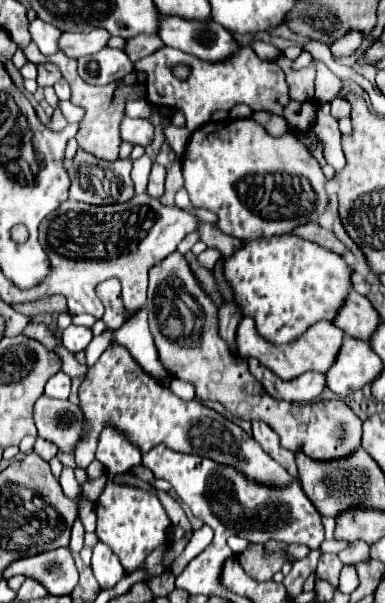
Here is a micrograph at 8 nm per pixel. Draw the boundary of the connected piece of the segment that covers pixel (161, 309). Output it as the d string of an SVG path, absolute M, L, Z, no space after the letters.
M173 251L149 269L149 329L159 357L171 377L193 383L199 399L219 401L237 419L265 421L279 435L281 447L293 453L303 451L315 461L337 461L349 457L361 445L363 421L341 399L307 405L273 399L249 373L247 359L231 353L229 345L219 337L217 311L219 307L203 291L183 253Z

